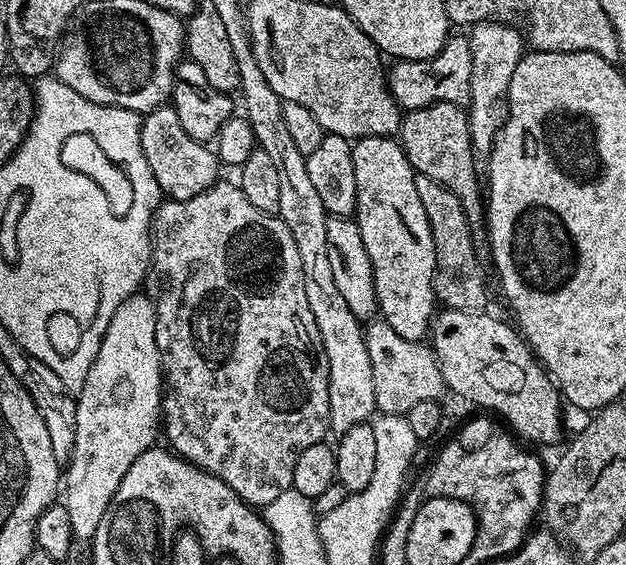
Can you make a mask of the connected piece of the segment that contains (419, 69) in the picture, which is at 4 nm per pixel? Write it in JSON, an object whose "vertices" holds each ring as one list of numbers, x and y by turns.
{"vertices":[[451,34,431,59,400,59,388,67,388,86,403,112,415,111,433,103,469,104,472,85,472,53,465,34]]}

